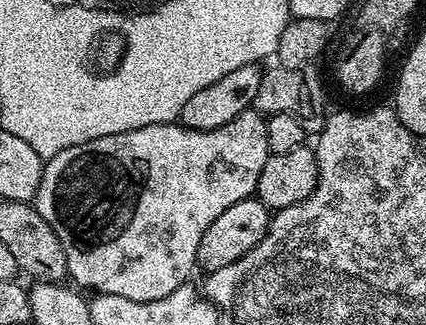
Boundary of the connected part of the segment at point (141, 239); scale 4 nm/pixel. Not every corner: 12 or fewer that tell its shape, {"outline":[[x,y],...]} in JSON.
{"outline":[[253,107],[73,145],[32,204],[69,280],[155,301],[255,196]]}

